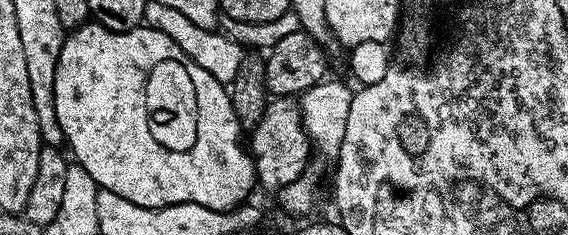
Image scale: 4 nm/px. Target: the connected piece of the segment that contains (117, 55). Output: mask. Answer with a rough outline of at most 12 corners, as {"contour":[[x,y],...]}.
{"contour":[[166,34],[64,37],[54,111],[97,189],[229,212],[229,89]]}

